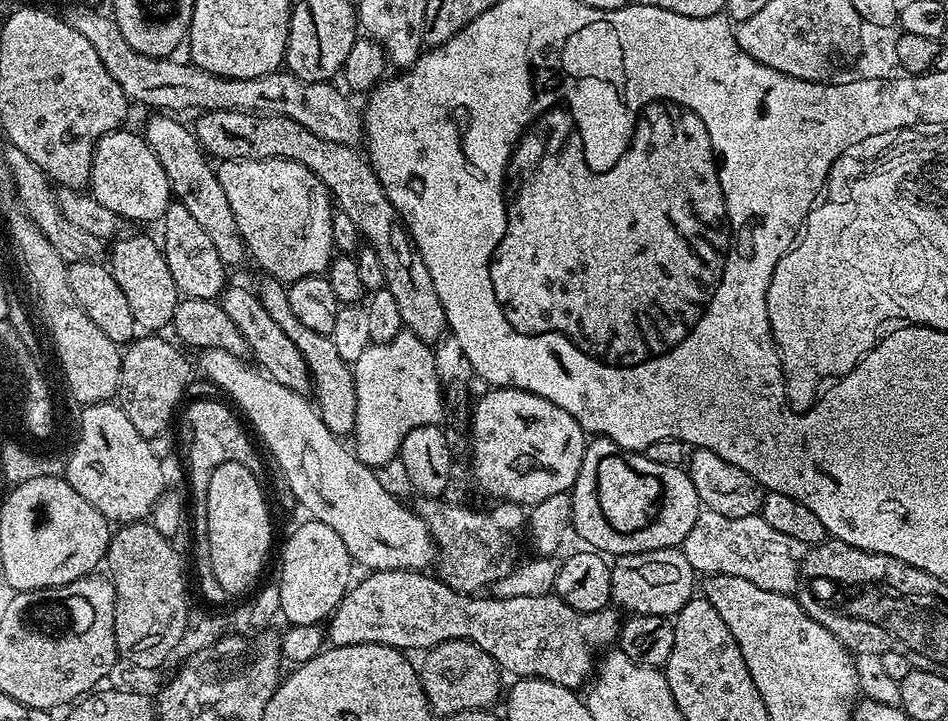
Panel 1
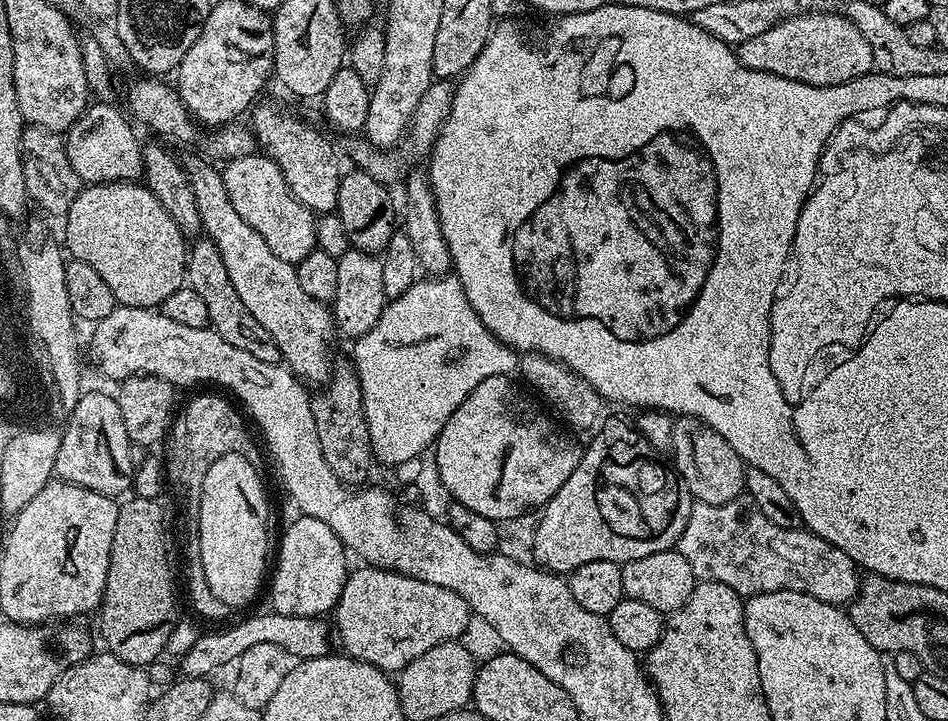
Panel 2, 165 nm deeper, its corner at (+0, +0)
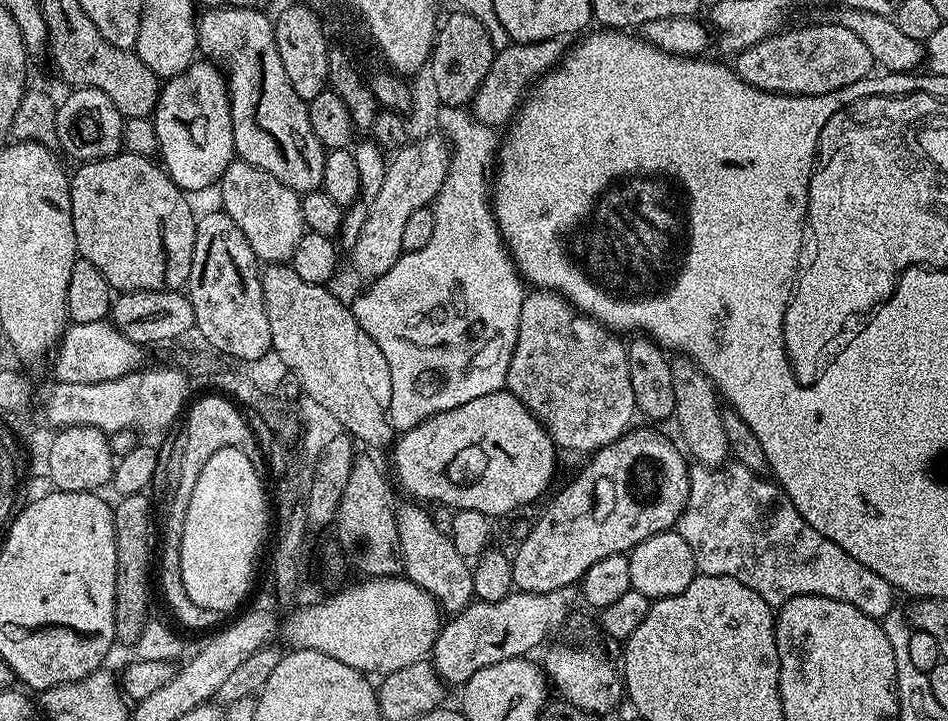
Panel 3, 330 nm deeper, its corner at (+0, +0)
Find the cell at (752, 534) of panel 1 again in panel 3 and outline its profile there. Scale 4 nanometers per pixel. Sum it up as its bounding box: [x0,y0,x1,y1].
[674,462,894,621]

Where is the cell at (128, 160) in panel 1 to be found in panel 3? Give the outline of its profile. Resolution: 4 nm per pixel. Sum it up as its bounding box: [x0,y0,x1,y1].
[56,88,125,162]

